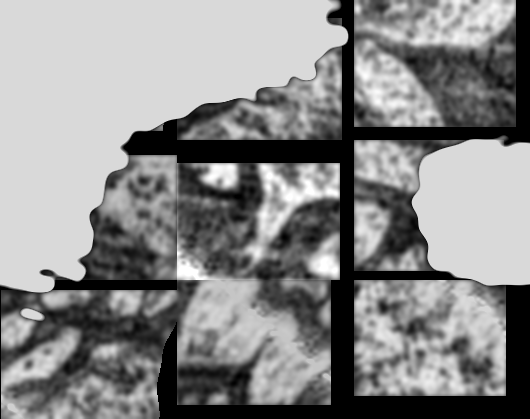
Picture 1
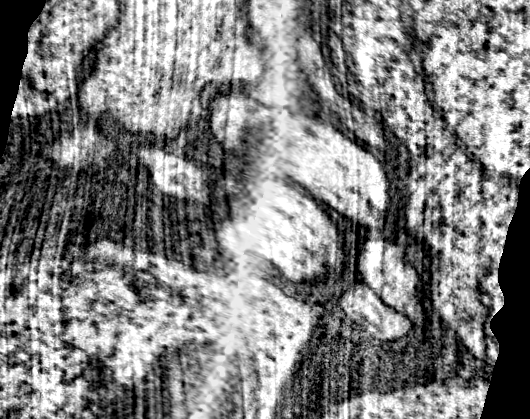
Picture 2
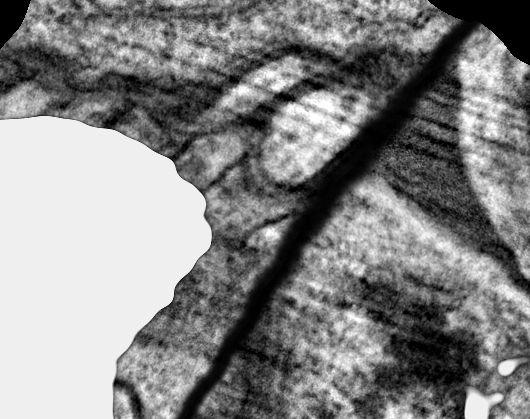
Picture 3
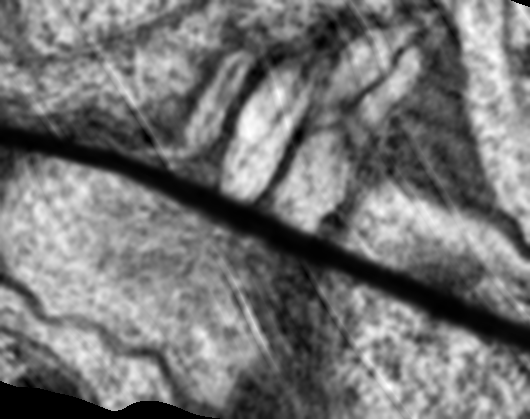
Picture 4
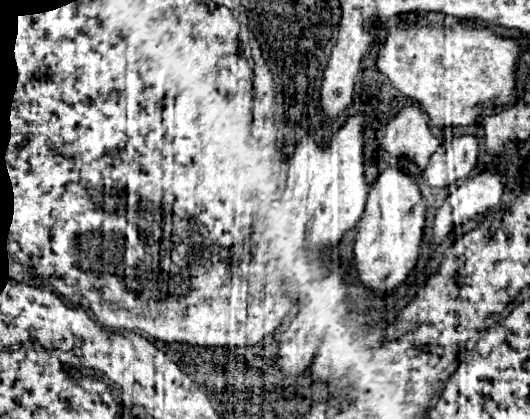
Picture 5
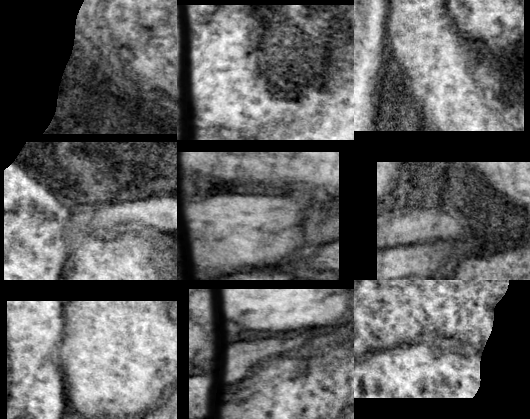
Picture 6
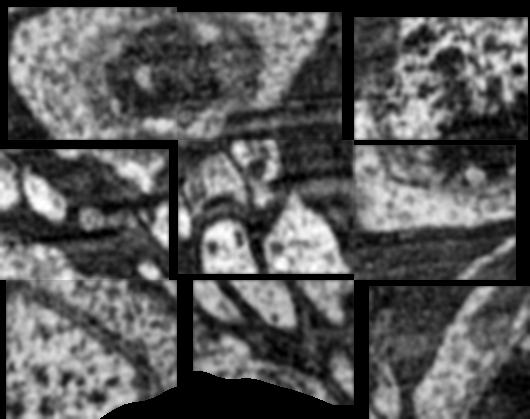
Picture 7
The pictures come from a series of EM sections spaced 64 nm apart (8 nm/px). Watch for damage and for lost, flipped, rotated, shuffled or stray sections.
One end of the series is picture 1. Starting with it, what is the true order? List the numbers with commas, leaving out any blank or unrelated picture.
1, 5, 6, 2, 4, 3, 7

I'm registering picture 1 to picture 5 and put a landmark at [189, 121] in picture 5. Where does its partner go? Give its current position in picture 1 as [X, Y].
[419, 373]

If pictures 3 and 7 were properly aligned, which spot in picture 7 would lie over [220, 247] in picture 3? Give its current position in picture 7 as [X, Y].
[196, 136]

